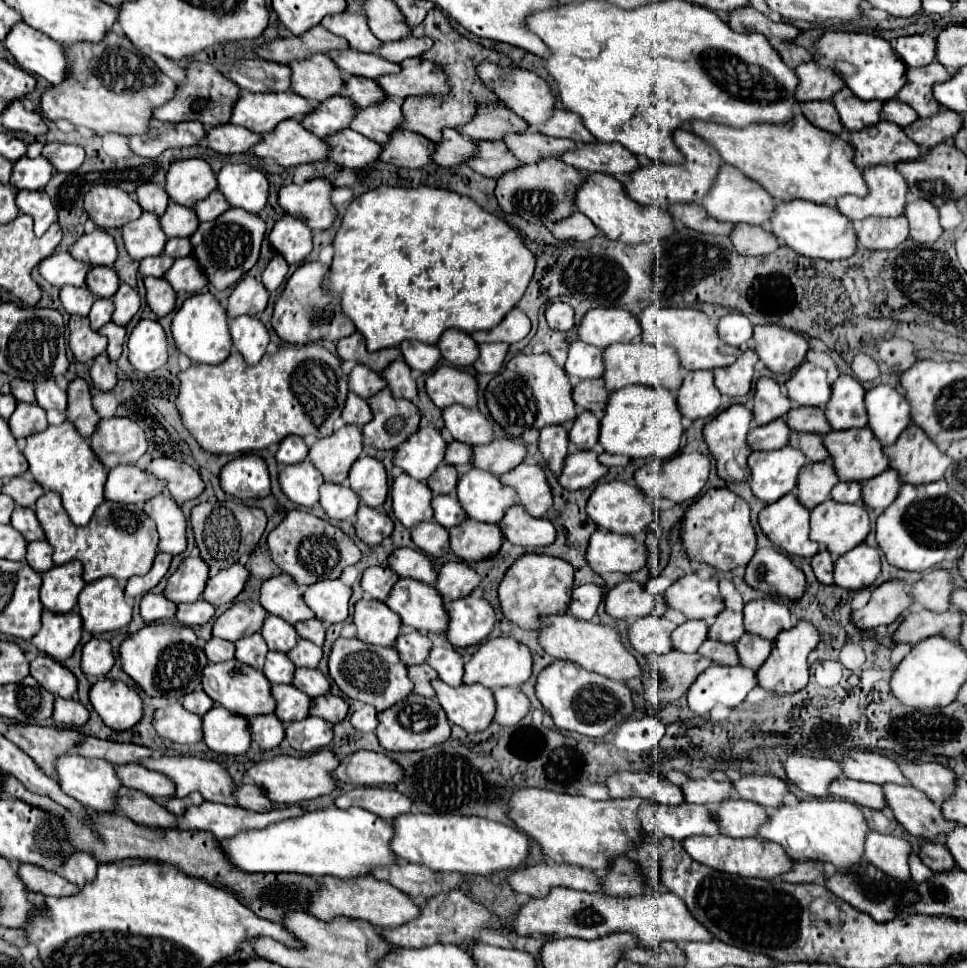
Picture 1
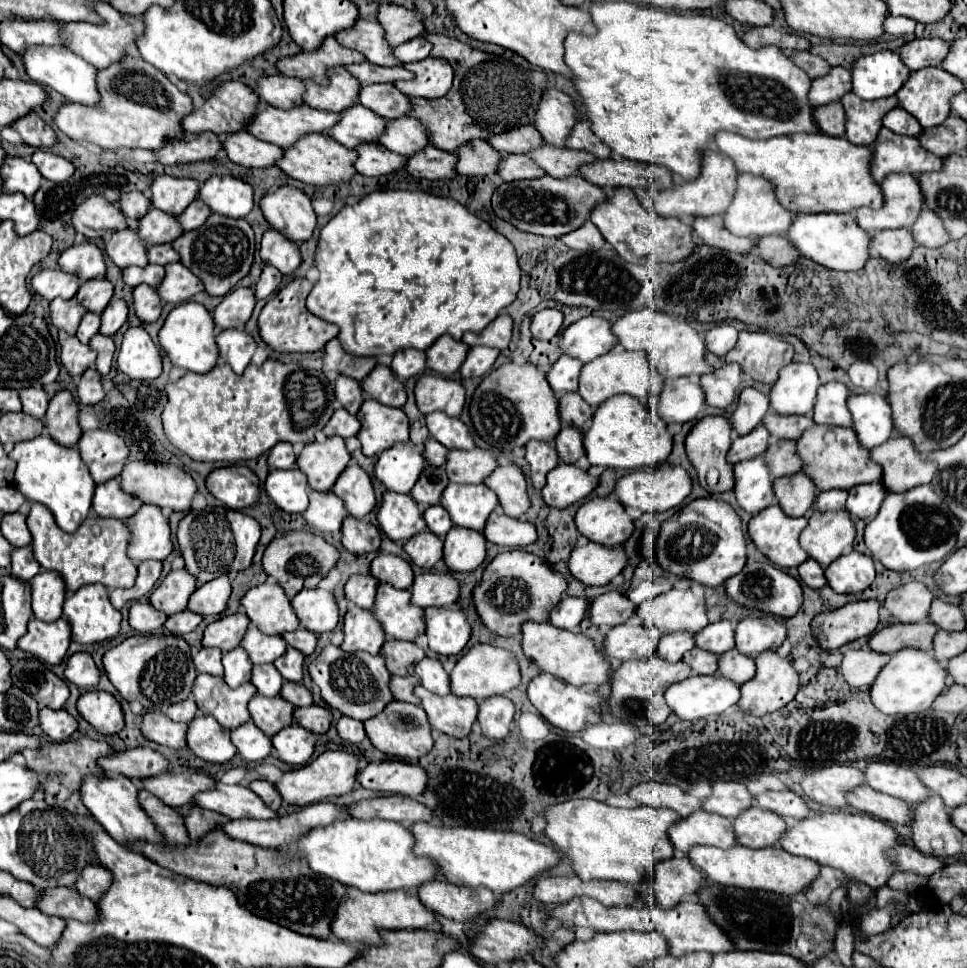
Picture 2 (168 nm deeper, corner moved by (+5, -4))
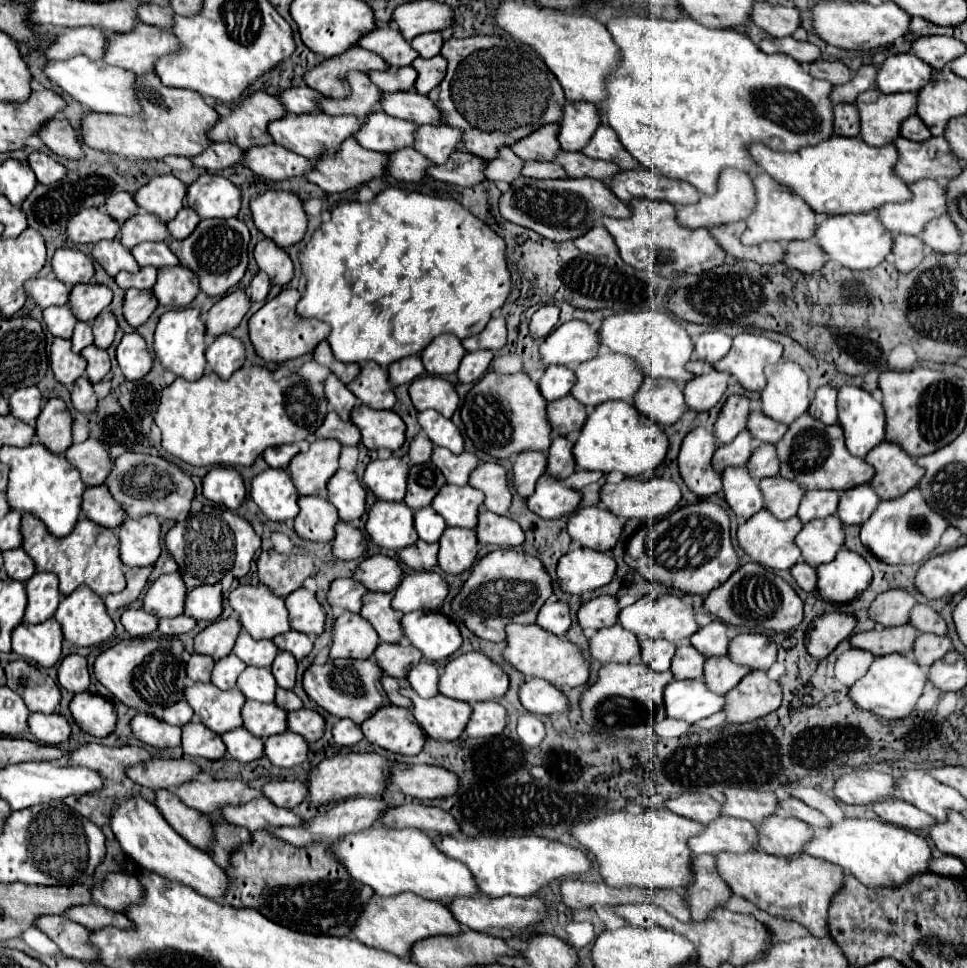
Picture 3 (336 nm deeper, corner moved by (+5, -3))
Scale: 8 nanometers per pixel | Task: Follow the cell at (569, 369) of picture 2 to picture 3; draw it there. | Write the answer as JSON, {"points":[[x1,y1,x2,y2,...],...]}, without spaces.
{"points":[[551,365,545,369,545,375,539,379,539,391,545,401,561,399,575,385,575,375,569,367]]}

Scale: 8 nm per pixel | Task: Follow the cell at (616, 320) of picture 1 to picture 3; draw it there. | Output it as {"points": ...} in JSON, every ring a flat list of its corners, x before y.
{"points":[[569,321,557,327,539,347,541,361,549,365,577,365,599,351,599,335,585,321]]}

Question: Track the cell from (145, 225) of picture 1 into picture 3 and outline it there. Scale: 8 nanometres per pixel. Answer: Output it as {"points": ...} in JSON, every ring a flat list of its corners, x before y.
{"points":[[115,239,95,243,91,249,91,255,111,277,115,277,119,271,129,271,129,273,139,271,139,265,131,257,131,251]]}

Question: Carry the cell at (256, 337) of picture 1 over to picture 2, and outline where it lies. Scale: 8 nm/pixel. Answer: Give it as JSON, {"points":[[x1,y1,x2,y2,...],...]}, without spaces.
{"points":[[229,328,229,330,219,330,215,340,219,346,221,360,225,360,237,376,241,376,257,350,257,342,253,340,253,336,247,334,245,330]]}

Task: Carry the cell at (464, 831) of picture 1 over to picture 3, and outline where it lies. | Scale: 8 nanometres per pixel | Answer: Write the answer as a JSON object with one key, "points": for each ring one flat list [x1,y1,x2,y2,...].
{"points":[[461,833,451,837,435,837,435,845,449,857,465,863,473,877,477,879,479,889,489,897,531,897,539,889,547,887,551,881,587,873,593,863,589,855,581,849,563,845,559,841,549,841,535,835,525,837,471,837]]}

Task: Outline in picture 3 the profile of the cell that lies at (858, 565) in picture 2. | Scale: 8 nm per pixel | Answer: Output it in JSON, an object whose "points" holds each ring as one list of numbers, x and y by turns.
{"points":[[841,549,831,563,817,567,817,591,823,601,849,603,871,583,871,567,849,549]]}

